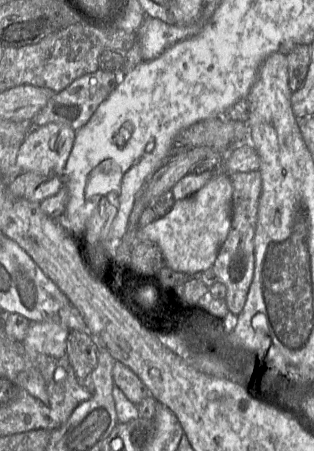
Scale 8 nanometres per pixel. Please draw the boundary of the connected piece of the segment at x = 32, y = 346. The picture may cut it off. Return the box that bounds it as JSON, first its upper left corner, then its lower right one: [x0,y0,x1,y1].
[22,321,70,358]

